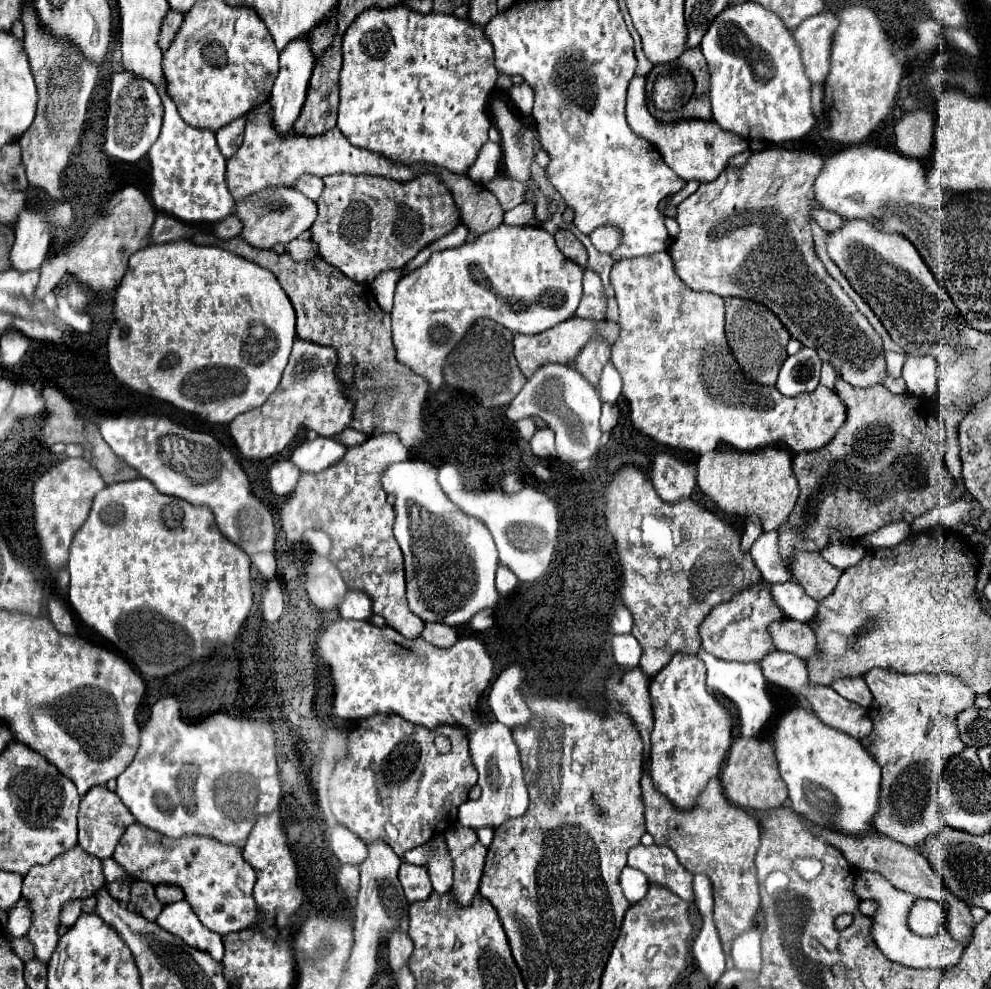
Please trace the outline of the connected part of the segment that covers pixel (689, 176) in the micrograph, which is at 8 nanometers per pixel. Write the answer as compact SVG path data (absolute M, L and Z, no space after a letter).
M637 76L629 84L627 122L635 134L649 140L659 150L665 164L683 180L711 182L721 174L721 170L727 166L729 158L733 158L749 148L745 138L737 136L735 132L727 132L727 130L719 128L719 124L715 124L713 120L705 122L705 120L689 118L689 120L677 120L677 122L669 122L669 124L659 122L657 118L651 116L651 112L647 108L645 86L643 86L641 78L637 78Z

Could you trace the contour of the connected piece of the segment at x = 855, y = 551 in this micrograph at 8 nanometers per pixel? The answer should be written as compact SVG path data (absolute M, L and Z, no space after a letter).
M857 544L827 546L823 550L823 558L839 570L847 570L847 568L855 566L861 560L861 546L857 546Z

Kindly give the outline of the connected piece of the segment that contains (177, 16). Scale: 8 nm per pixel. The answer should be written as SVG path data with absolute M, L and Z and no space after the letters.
M171 10L169 16L167 16L167 20L163 22L163 28L161 28L161 36L159 36L161 48L169 48L171 46L171 42L175 40L181 24L183 24L183 14Z

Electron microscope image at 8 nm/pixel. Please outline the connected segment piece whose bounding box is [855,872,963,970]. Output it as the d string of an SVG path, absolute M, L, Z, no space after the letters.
M861 872L855 894L859 894L861 900L875 900L879 904L879 912L875 912L873 916L873 938L879 950L883 950L883 954L889 960L899 962L903 966L911 966L911 968L937 968L937 970L947 970L959 962L963 954L963 946L955 942L949 932L943 930L933 938L923 938L911 932L911 928L907 926L907 918L909 918L907 912L911 910L915 902L911 894L899 892L877 872Z

